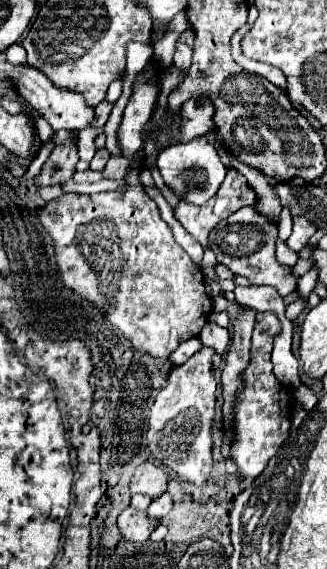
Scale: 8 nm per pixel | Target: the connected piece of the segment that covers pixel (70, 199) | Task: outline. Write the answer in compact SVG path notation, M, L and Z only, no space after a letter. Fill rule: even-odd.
M139 75L133 85L133 95L125 107L123 121L119 125L119 147L123 149L123 157L127 157L133 165L133 171L125 177L129 187L97 195L65 193L59 199L47 203L47 207L39 213L39 219L55 241L61 281L67 287L79 291L85 299L93 301L99 309L103 309L107 319L123 331L133 347L153 357L169 357L185 339L201 333L213 311L213 303L211 297L205 293L205 279L200 265L193 263L173 239L173 233L169 225L161 219L155 201L145 195L145 189L139 181L139 163L135 157L139 147L143 145L141 131L151 117L159 87L161 83L141 83Z

